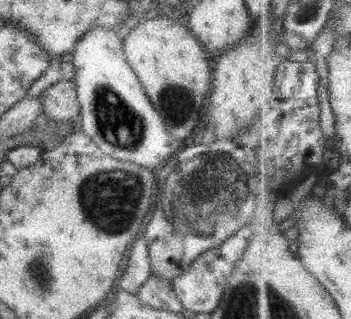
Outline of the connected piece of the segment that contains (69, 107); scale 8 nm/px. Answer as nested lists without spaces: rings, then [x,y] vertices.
[[[61,78],[59,82],[50,85],[39,96],[43,103],[43,112],[55,122],[73,122],[80,118],[81,105],[76,95],[77,83],[74,79]]]

